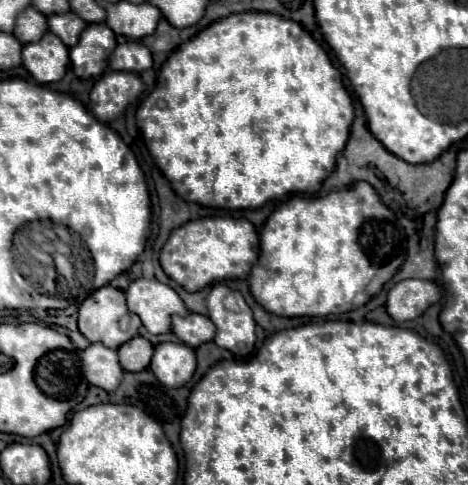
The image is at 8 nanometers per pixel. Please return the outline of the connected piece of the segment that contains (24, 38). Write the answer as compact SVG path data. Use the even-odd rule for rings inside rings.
M33 6L25 8L25 12L21 12L21 16L17 16L13 36L17 36L17 40L21 40L21 44L41 40L41 36L45 32L47 32L47 18L41 12L37 12Z

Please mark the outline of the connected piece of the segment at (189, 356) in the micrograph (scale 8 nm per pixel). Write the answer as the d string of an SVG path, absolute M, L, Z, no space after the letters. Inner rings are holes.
M163 342L155 346L151 360L151 372L167 388L179 388L193 378L195 372L195 350L179 342Z

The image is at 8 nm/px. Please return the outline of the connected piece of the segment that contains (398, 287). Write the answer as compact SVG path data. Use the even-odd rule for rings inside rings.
M401 280L389 290L387 312L395 322L421 316L431 304L439 302L439 288L431 280Z

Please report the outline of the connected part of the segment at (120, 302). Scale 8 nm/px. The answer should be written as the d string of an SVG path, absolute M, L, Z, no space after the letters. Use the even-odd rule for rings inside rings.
M105 286L95 290L91 296L83 300L79 306L79 330L89 342L103 342L107 348L119 348L133 336L137 336L137 330L141 326L141 318L133 316L125 304L125 294L113 286Z

